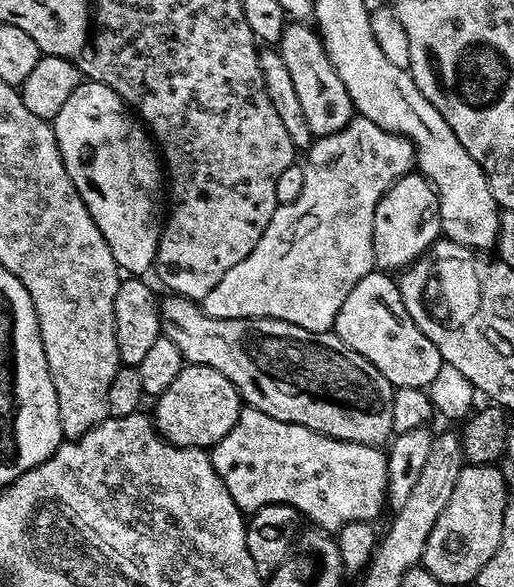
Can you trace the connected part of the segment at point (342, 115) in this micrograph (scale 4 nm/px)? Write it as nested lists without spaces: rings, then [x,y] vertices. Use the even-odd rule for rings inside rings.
[[[289,22],[280,38],[278,50],[286,70],[294,80],[294,89],[302,104],[302,113],[306,116],[313,136],[338,133],[347,123],[352,122],[354,108],[350,93],[346,93],[346,85],[342,85],[342,77],[338,77],[319,34],[307,22]]]

